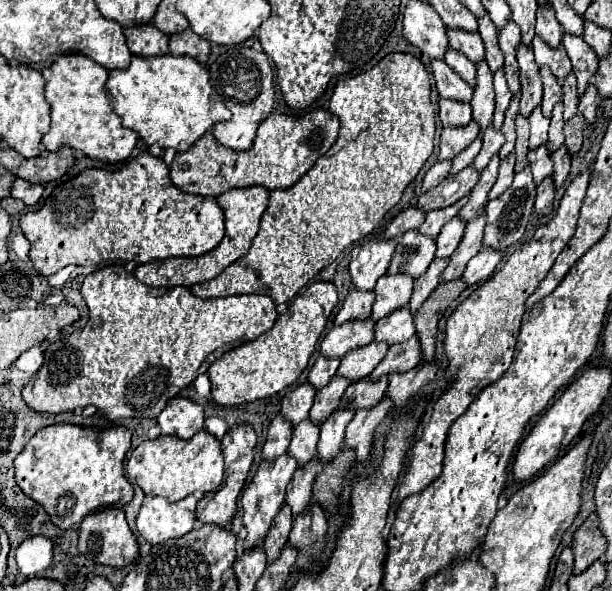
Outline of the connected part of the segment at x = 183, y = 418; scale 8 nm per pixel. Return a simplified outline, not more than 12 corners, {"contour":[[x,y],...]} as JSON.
{"contour":[[173,398],[157,416],[161,434],[191,440],[203,428],[203,408]]}

